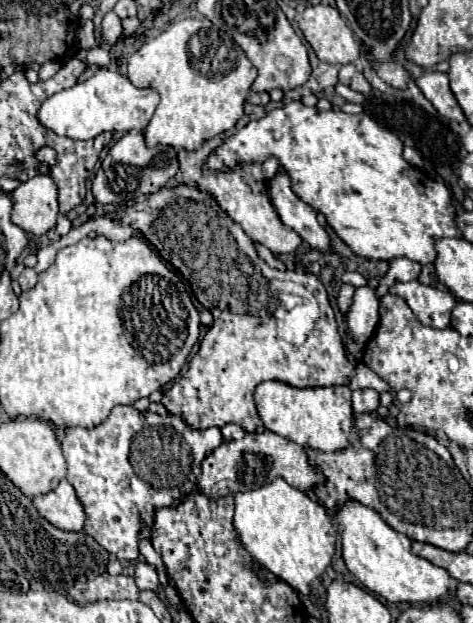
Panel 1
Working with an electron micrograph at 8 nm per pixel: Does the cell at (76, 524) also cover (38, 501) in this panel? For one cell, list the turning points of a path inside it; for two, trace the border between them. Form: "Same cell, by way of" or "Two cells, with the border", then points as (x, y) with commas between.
Same cell, by way of (71, 519)

